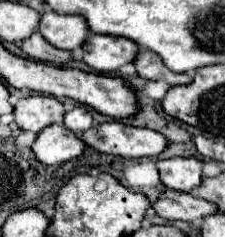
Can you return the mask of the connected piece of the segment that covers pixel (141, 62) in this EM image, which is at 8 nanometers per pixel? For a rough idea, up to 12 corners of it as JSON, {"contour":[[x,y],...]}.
{"contour":[[141,50],[137,74],[145,80],[165,80],[171,86],[193,82],[191,74],[171,72],[163,60]]}

